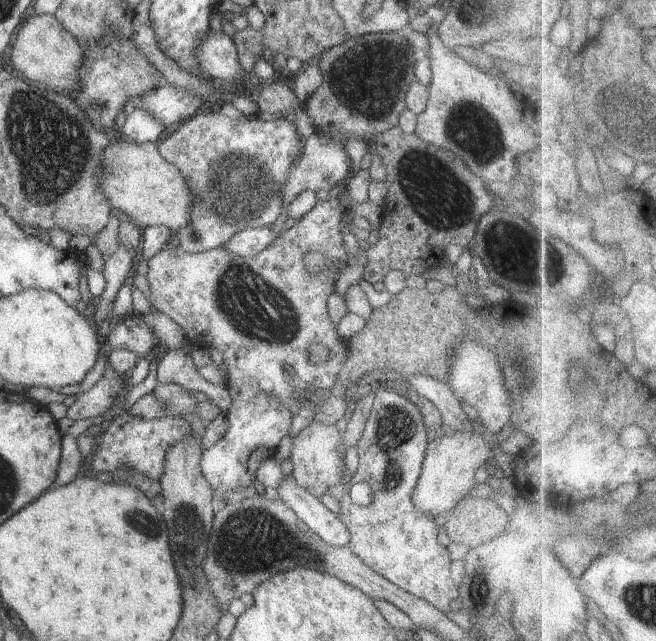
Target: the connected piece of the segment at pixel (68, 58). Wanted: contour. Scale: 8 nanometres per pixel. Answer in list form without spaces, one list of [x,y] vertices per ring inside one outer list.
[[[32,15],[16,30],[16,43],[12,46],[10,60],[18,72],[30,82],[48,86],[48,90],[76,93],[80,86],[80,66],[87,54],[70,32],[60,24],[54,15]]]

